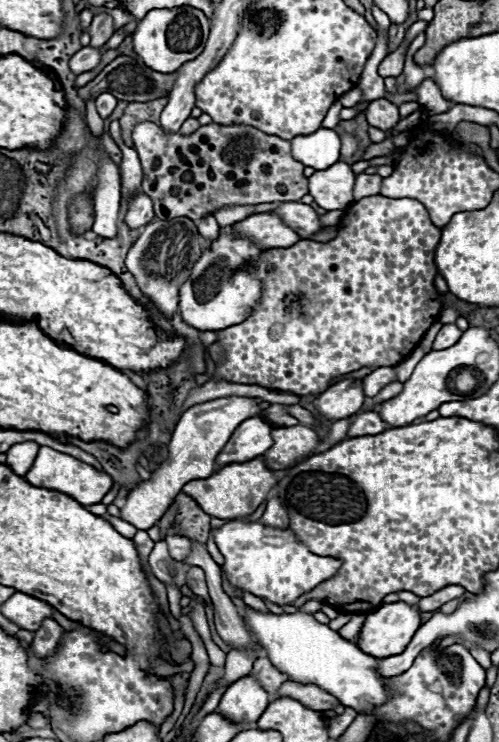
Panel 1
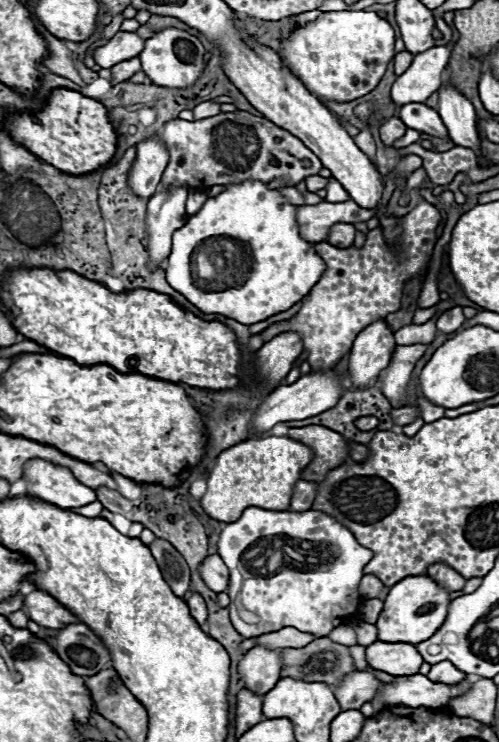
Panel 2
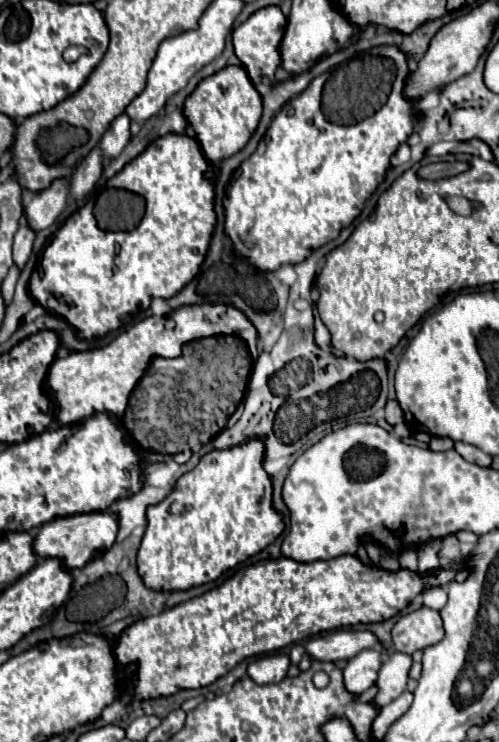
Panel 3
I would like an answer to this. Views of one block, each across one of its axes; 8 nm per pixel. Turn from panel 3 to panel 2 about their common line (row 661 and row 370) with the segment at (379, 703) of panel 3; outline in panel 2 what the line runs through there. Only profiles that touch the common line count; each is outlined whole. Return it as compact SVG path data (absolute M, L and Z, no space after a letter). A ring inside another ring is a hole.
M410 344L410 346L396 346L390 366L382 372L380 388L384 396L392 402L394 408L402 408L408 404L408 382L416 360L426 352L428 344Z

